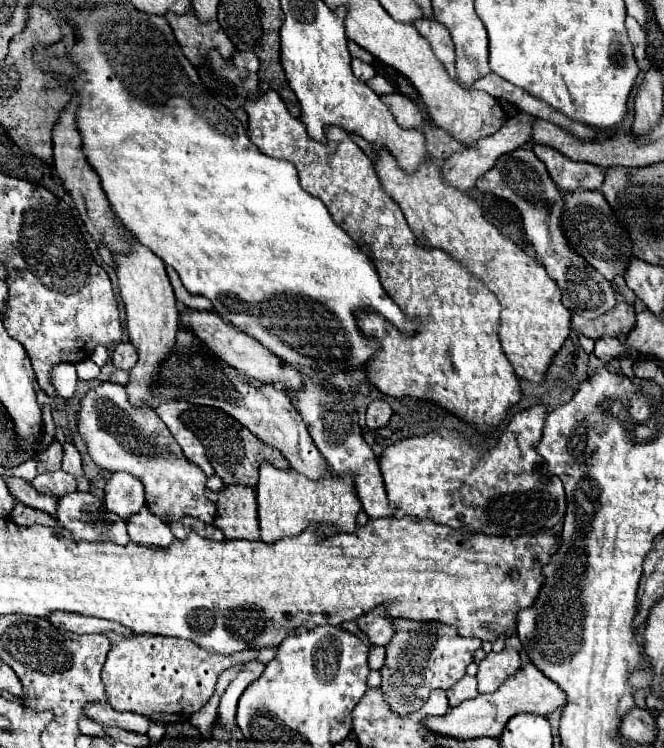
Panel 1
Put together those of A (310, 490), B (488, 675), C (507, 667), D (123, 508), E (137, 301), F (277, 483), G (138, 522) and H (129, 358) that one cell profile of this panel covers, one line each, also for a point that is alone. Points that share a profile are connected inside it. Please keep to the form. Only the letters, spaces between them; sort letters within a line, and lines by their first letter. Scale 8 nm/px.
A F
B C
D
E
G
H

